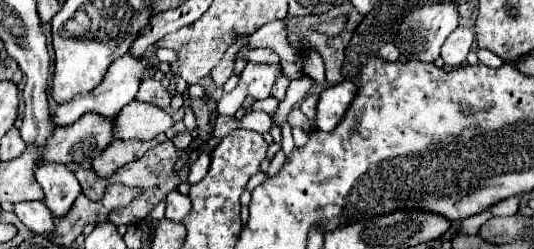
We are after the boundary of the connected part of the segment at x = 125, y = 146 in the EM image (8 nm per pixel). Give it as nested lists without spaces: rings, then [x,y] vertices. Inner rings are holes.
[[[157,135],[151,141],[137,141],[137,139],[121,141],[121,139],[115,139],[113,145],[109,145],[109,149],[105,149],[105,153],[101,153],[99,157],[93,159],[93,171],[99,177],[105,177],[107,179],[119,167],[123,167],[125,163],[131,163],[131,161],[137,161],[139,157],[145,155],[145,151],[153,149],[155,145],[163,143],[165,139],[167,139],[165,135]]]

